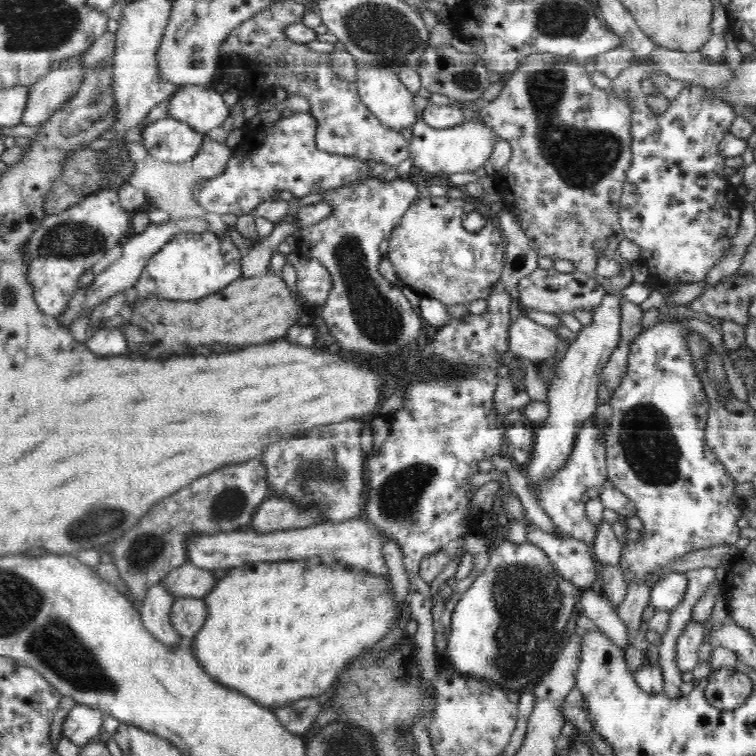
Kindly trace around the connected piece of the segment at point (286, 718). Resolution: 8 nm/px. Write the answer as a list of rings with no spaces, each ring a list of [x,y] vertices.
[[[314,696],[302,698],[288,706],[274,708],[272,712],[291,733],[302,737],[311,728],[316,716],[320,714],[320,702]]]

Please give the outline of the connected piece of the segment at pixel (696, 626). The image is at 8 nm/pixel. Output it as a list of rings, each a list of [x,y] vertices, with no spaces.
[[[688,621],[686,628],[676,641],[675,663],[680,672],[690,672],[699,663],[698,653],[705,638],[704,624],[696,621]]]

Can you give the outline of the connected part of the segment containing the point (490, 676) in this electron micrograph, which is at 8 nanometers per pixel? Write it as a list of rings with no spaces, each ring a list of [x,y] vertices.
[[[504,539],[488,553],[488,566],[473,580],[466,592],[457,598],[445,653],[448,654],[449,666],[467,678],[482,679],[504,691],[521,694],[538,684],[556,660],[552,654],[560,650],[566,624],[570,622],[581,589],[562,579],[549,556],[531,542],[516,544]]]

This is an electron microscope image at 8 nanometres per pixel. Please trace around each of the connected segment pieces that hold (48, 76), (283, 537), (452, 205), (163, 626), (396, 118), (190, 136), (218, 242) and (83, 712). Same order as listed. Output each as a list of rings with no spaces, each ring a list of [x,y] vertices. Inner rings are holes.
[[[82,55],[62,59],[40,77],[28,94],[28,104],[20,122],[28,126],[41,125],[65,102],[73,99],[86,72],[82,67]]]
[[[353,518],[336,523],[322,522],[300,530],[270,532],[270,534],[234,530],[216,534],[190,535],[187,538],[186,550],[188,562],[210,571],[218,569],[229,571],[250,562],[280,562],[280,560],[302,562],[310,556],[322,556],[326,564],[330,564],[332,560],[340,560],[340,563],[358,571],[381,576],[385,578],[387,588],[392,589],[390,570],[382,557],[382,545],[387,541],[390,541],[389,538],[377,526],[370,524],[364,518]]]
[[[430,195],[418,198],[407,208],[400,222],[388,238],[389,252],[386,256],[394,265],[398,280],[410,287],[420,296],[435,298],[450,306],[463,304],[467,306],[472,300],[486,300],[496,284],[501,280],[506,252],[506,238],[502,236],[495,219],[490,213],[490,206],[480,198],[452,199],[449,196],[436,197]],[[467,212],[479,212],[486,218],[486,224],[479,232],[469,232],[462,225],[462,216]]]
[[[158,582],[146,592],[142,605],[138,608],[144,627],[164,646],[179,646],[185,642],[172,627],[169,615],[175,599],[163,587],[163,582]]]
[[[358,65],[355,83],[361,101],[376,115],[380,122],[390,129],[401,131],[410,128],[417,121],[417,109],[413,94],[400,81],[395,69]]]
[[[170,116],[148,124],[141,138],[149,155],[164,163],[191,162],[204,142],[202,133]]]
[[[210,230],[203,233],[178,233],[147,262],[134,286],[137,290],[134,303],[144,297],[160,297],[174,301],[203,299],[242,277],[242,255],[243,252],[233,241],[220,239]]]
[[[76,703],[72,710],[64,711],[59,719],[59,732],[70,742],[83,746],[99,736],[106,714],[100,709]]]

